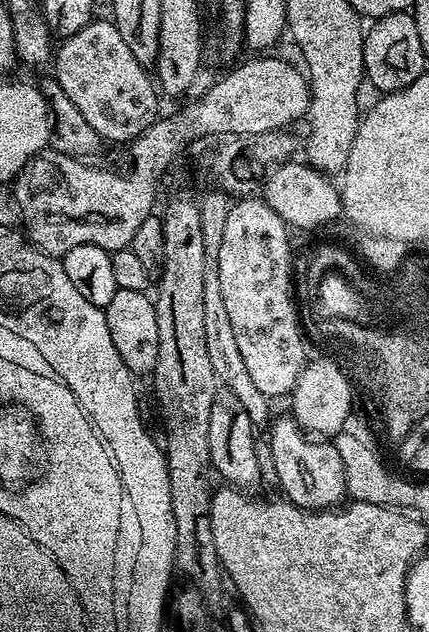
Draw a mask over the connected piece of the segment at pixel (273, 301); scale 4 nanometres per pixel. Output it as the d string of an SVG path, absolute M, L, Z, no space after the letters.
M239 198L228 213L224 237L220 244L221 259L218 263L221 294L224 296L229 323L232 324L233 334L236 336L237 348L244 357L245 368L248 369L253 383L269 397L289 396L308 362L308 354L306 355L308 343L304 338L300 316L298 317L298 311L294 308L296 305L295 282L292 278L294 264L292 252L290 253L292 231L288 224L267 205L265 198L254 198Z

